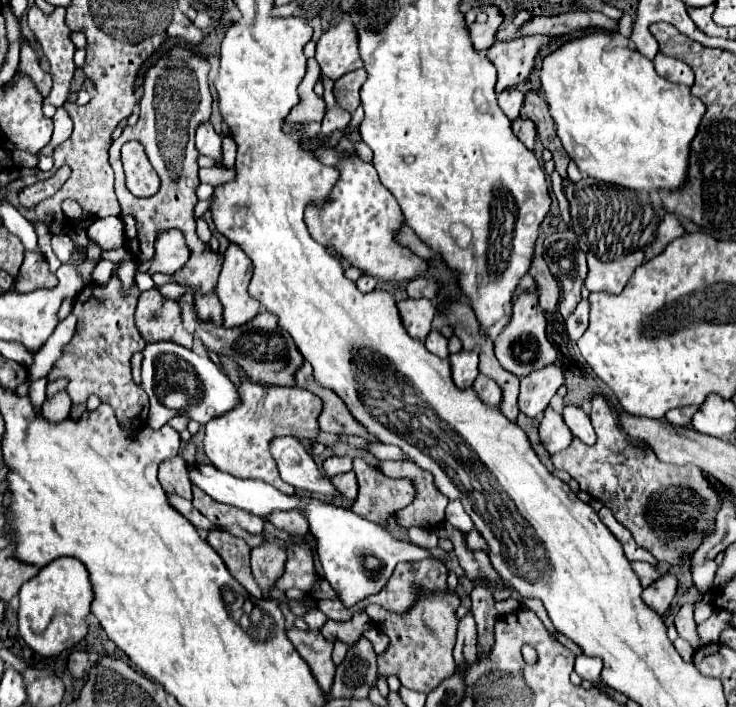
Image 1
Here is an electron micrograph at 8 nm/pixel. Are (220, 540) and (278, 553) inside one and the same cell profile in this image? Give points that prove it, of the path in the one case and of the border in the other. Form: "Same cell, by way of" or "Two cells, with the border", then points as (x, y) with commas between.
Two cells, with the border (252, 546), (250, 555), (250, 567), (255, 582), (259, 585), (259, 588), (262, 590), (262, 599)

